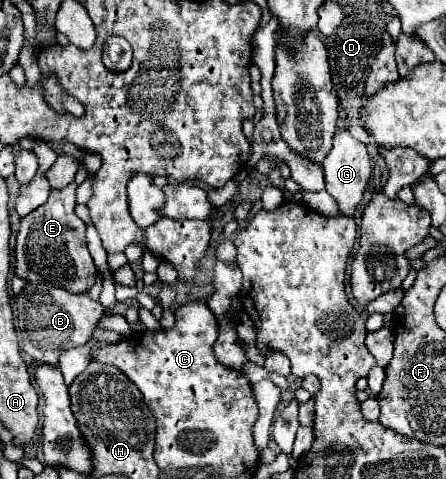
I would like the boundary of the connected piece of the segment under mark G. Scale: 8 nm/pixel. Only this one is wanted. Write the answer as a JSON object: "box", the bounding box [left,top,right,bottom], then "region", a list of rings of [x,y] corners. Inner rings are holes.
{"box":[322,131,370,217],"region":[[[348,131],[336,133],[332,149],[322,163],[322,169],[324,169],[324,179],[326,179],[326,191],[334,197],[340,215],[354,217],[354,209],[362,201],[362,193],[370,179],[370,157],[368,157],[366,145],[356,141]]]}

